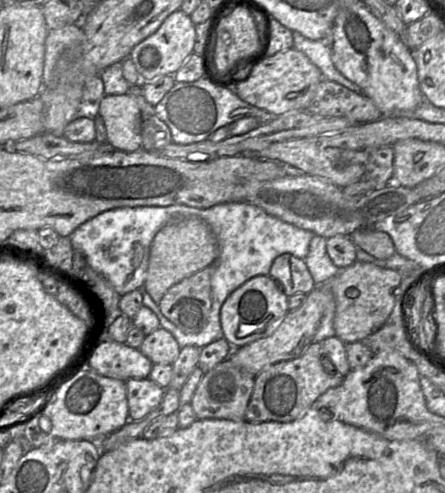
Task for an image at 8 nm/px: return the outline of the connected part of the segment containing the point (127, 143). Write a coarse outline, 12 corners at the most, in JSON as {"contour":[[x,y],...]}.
{"contour":[[128,93],[94,108],[118,151],[142,149],[141,111]]}

